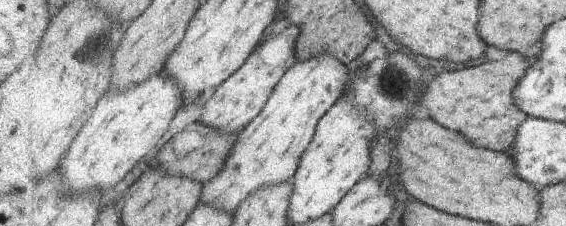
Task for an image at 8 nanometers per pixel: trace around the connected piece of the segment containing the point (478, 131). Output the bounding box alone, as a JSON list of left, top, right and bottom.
[420,51,533,153]

